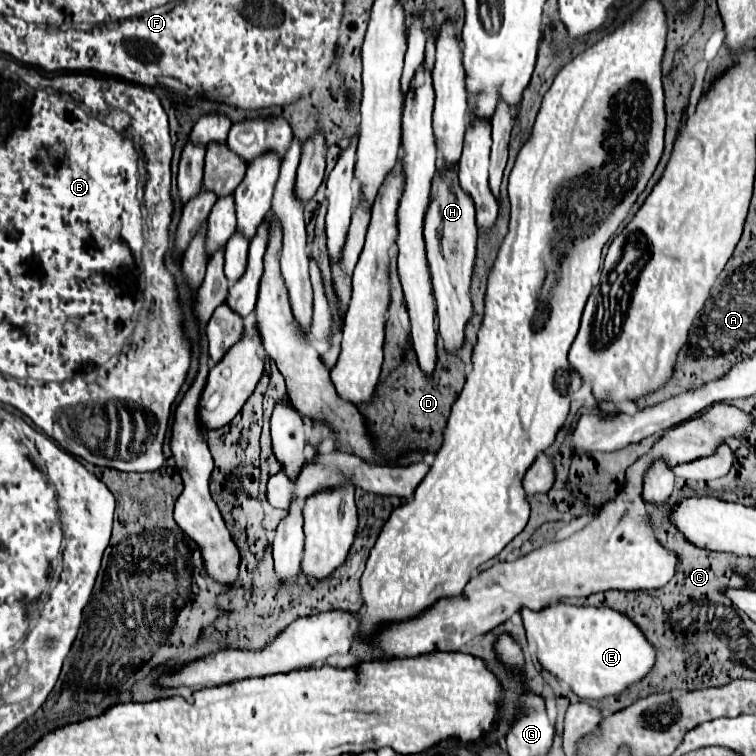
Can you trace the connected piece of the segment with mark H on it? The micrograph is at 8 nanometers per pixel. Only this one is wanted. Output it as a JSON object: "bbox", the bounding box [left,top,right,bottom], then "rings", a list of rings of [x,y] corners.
{"bbox":[424,170,476,352],"rings":[[[436,170],[432,180],[432,196],[424,214],[424,242],[426,258],[432,276],[432,292],[436,300],[436,316],[440,322],[440,336],[446,350],[454,352],[464,344],[464,328],[472,314],[470,280],[476,256],[476,218],[474,202],[458,182],[458,170]]]}

